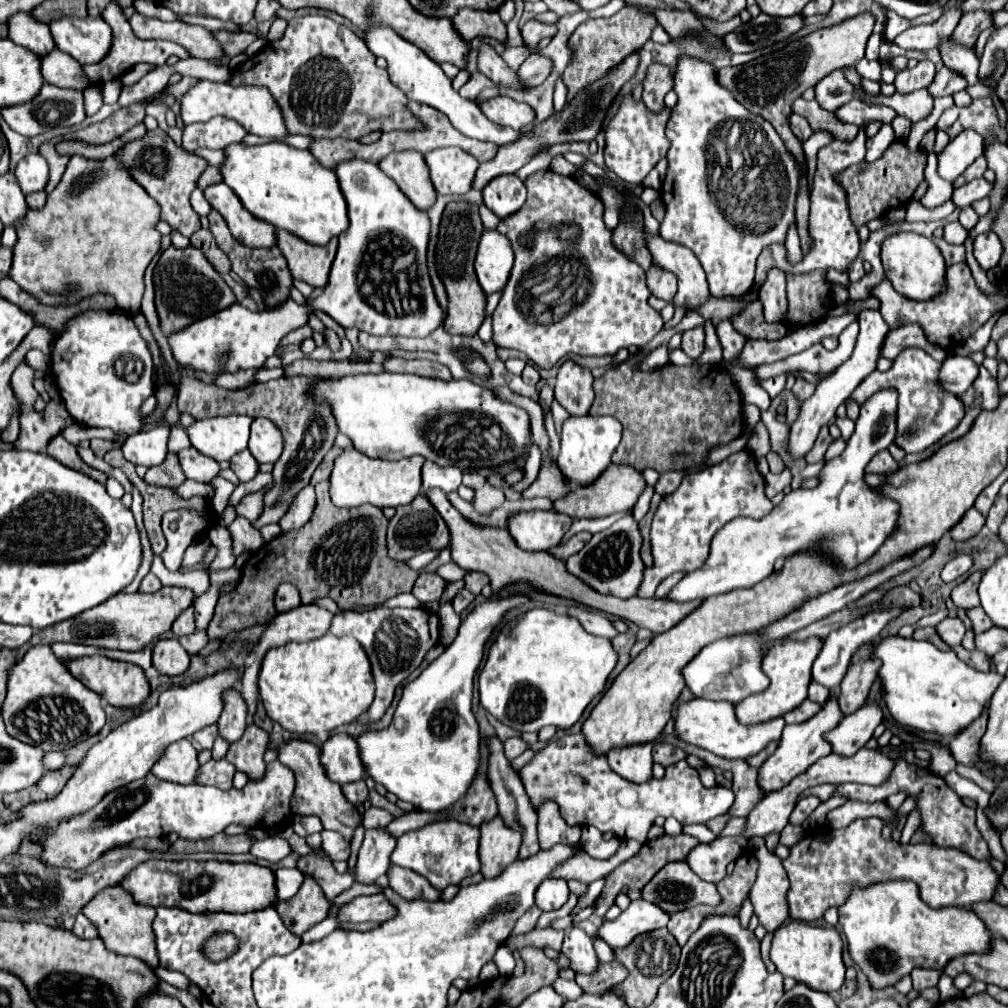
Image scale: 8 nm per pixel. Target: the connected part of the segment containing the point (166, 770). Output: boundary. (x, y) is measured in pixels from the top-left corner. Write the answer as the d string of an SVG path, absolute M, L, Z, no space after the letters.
M181 739L165 749L165 753L157 761L157 765L153 765L151 773L163 781L191 785L191 783L195 783L199 767L201 765L197 761L195 747L187 739Z

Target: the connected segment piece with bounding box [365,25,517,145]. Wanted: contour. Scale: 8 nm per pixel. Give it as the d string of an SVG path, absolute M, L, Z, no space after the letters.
M373 25L367 33L365 33L365 41L367 41L367 47L377 55L377 57L385 57L387 59L387 71L389 71L389 77L391 77L391 83L395 87L399 87L405 97L409 101L417 101L417 103L425 103L425 105L431 105L439 111L443 111L449 121L463 133L463 135L469 135L473 139L481 139L481 141L493 141L495 145L505 145L505 143L511 143L513 139L517 139L517 133L509 127L501 127L501 125L495 125L493 121L489 121L481 109L469 101L469 99L463 99L459 93L455 93L453 85L451 85L451 79L443 73L443 69L433 63L433 59L429 59L419 47L415 47L413 43L401 39L399 35L395 35L395 31L391 31L389 27L385 25Z

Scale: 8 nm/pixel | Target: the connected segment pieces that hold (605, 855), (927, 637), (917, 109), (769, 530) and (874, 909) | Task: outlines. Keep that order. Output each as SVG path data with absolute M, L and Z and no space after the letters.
M583 827L583 835L581 835L581 841L585 843L585 851L591 855L591 857L597 857L597 859L609 859L617 853L619 845L621 845L621 839L613 837L609 841L603 841L601 833L595 829L595 827Z
M923 627L923 629L915 629L913 639L923 639L923 641L933 643L933 645L935 645L935 647L939 647L941 651L949 651L949 645L941 641L941 637L939 637L939 635L937 635L937 631L935 631L935 627Z
M919 89L919 91L913 91L913 93L893 93L893 95L871 95L871 93L865 93L863 95L863 101L869 103L869 105L887 105L887 107L893 107L899 115L905 115L909 121L921 121L929 115L929 111L933 109L933 99L929 97L927 89Z
M883 389L873 393L863 405L855 421L855 431L847 439L845 451L827 461L819 479L819 487L797 489L783 497L763 519L737 517L719 529L711 541L711 553L703 567L687 573L665 599L687 603L707 599L733 589L753 587L771 575L777 557L789 557L801 549L823 549L835 563L855 567L869 559L897 525L899 507L895 501L879 497L863 483L865 465L871 457L887 449L897 435L897 391Z
M907 879L877 883L867 889L853 889L853 893L845 901L845 905L839 907L839 925L847 937L849 953L853 957L853 961L863 969L863 973L869 977L873 987L893 985L903 975L911 973L913 967L943 971L947 967L949 959L969 955L969 953L979 953L979 955L989 953L991 939L993 939L991 933L987 931L985 923L971 909L965 909L965 907L931 909L919 897L917 883L907 881Z

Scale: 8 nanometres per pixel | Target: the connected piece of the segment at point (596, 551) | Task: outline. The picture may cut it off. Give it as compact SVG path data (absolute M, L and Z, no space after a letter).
M625 515L617 523L613 523L609 529L595 533L591 541L579 553L567 559L567 567L573 575L589 583L589 587L603 591L605 595L635 597L645 571L645 565L639 555L641 543L643 543L643 537L639 533L639 523L633 519L633 515Z

